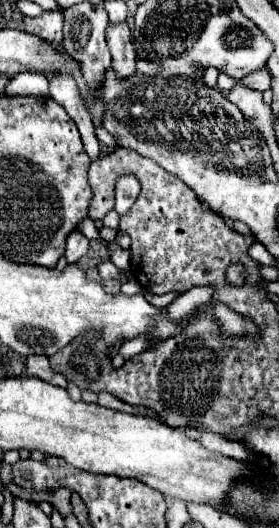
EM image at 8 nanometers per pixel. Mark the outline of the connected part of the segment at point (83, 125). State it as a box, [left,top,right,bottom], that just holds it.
[49,76,99,160]

